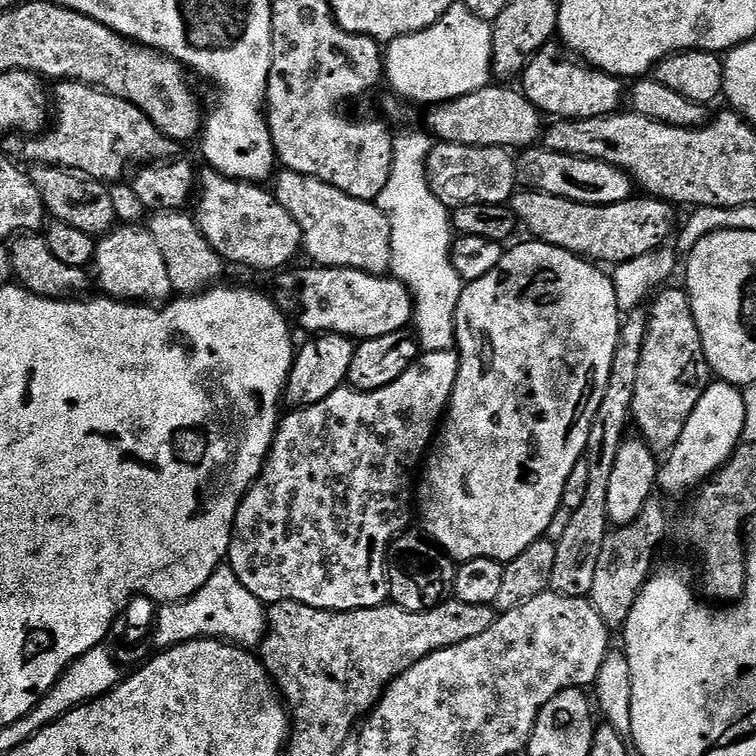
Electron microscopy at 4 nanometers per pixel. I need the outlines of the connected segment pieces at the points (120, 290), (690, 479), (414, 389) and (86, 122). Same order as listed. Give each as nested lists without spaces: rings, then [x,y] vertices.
[[[117,226],[99,237],[95,268],[100,279],[99,291],[109,298],[129,302],[164,302],[174,292],[162,252],[150,232],[140,226]]]
[[[723,382],[709,383],[708,389],[698,398],[694,414],[682,430],[682,438],[667,453],[668,460],[659,465],[658,484],[668,492],[684,492],[687,488],[696,490],[703,485],[709,476],[732,456],[744,440],[745,406],[743,391],[737,385]]]
[[[455,351],[450,352],[424,352],[390,386],[373,392],[358,392],[354,388],[342,387],[334,390],[330,398],[322,398],[309,408],[298,408],[289,411],[281,419],[276,436],[272,439],[272,448],[268,451],[268,458],[264,461],[264,468],[258,479],[252,483],[248,493],[244,495],[244,501],[236,511],[236,521],[232,527],[232,537],[226,557],[227,567],[234,570],[238,582],[254,594],[260,603],[271,606],[278,602],[293,600],[299,604],[305,604],[311,608],[321,608],[327,612],[353,612],[363,608],[377,608],[389,599],[388,578],[386,565],[388,563],[388,548],[393,540],[409,527],[408,519],[414,516],[414,480],[412,484],[412,471],[421,467],[430,445],[438,432],[438,425],[445,415],[448,401],[452,399],[452,391],[456,385],[456,375],[460,369],[460,357]]]
[[[74,80],[57,83],[55,88],[55,123],[47,131],[31,138],[24,134],[3,137],[2,151],[17,165],[44,164],[48,168],[67,168],[69,172],[79,172],[92,180],[120,182],[141,166],[168,162],[177,155],[177,141],[155,128],[138,106]]]

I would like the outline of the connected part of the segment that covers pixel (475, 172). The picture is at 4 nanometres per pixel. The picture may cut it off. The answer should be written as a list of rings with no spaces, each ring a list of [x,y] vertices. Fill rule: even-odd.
[[[437,143],[428,155],[430,190],[450,210],[475,204],[508,204],[518,190],[516,156],[506,148]]]

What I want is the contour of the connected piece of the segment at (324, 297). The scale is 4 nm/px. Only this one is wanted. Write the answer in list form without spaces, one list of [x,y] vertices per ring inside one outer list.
[[[308,266],[301,272],[285,271],[280,280],[280,288],[288,295],[294,311],[300,315],[300,324],[308,334],[323,334],[333,332],[347,336],[353,342],[382,338],[382,334],[394,334],[405,331],[412,324],[412,295],[410,290],[400,280],[391,274],[375,276],[353,268],[326,268],[323,266]]]

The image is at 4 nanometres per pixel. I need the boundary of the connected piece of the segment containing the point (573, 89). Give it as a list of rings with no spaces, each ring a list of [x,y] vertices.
[[[552,47],[541,48],[522,73],[524,97],[534,105],[537,112],[556,120],[581,120],[612,116],[625,107],[626,84],[623,79],[577,62],[563,47]]]

